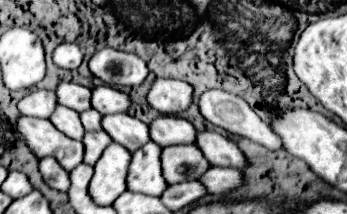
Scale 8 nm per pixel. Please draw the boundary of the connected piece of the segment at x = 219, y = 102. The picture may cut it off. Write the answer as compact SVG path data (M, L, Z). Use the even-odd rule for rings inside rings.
M208 90L200 96L200 112L202 116L228 130L230 134L238 134L250 138L268 150L282 150L282 138L260 120L260 116L248 106L248 102L240 96L234 96L224 90Z

